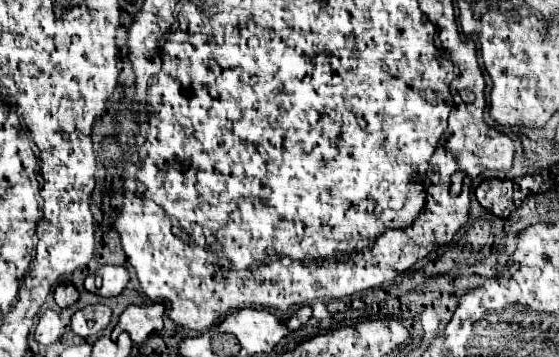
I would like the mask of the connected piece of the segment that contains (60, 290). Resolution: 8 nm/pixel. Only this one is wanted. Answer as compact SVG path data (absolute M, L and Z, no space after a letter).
M61 283L61 285L57 285L57 289L55 289L55 301L57 301L57 305L61 309L73 305L77 299L79 299L79 291L75 289L73 283Z

